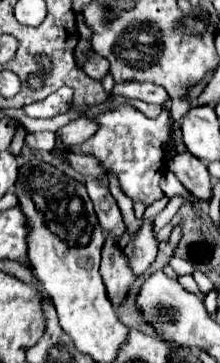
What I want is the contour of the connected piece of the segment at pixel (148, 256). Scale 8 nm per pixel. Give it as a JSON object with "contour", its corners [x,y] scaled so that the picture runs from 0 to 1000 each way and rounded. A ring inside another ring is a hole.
{"contour":[[[664,609],[618,642],[609,664],[591,664],[564,680],[564,697],[573,697],[573,713],[591,719],[591,741],[609,747],[609,763],[645,763],[664,752],[664,741],[709,713],[709,691],[718,691],[718,664],[700,653],[691,614]]]}

